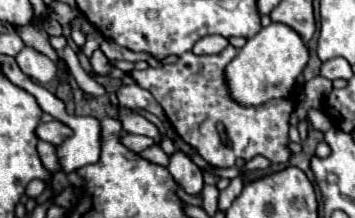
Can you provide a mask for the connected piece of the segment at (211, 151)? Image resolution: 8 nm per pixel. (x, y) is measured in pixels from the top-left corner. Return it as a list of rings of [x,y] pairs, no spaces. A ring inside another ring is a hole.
[[[228,45],[222,53],[210,55],[194,55],[184,53],[176,63],[162,65],[162,67],[148,67],[144,71],[132,71],[130,75],[136,83],[148,89],[154,99],[164,109],[168,121],[172,123],[174,131],[192,147],[196,153],[210,163],[212,167],[234,167],[238,157],[252,159],[256,155],[270,157],[270,161],[286,163],[290,151],[286,149],[288,143],[288,117],[292,113],[292,103],[280,99],[276,107],[240,107],[236,105],[226,91],[224,83],[224,67],[236,57],[236,49]],[[214,63],[216,69],[212,73],[204,73],[204,67]]]

